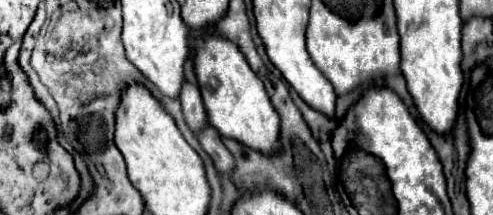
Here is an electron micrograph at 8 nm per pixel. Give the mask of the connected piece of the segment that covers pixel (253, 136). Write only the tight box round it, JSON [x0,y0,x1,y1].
[192,32,280,154]

